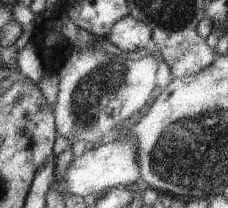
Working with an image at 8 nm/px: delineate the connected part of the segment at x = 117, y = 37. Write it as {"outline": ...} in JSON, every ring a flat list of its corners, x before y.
{"outline":[[127,16,119,22,115,22,115,26,109,30,109,34,105,38,113,46,117,46,117,48,121,48,128,53,144,48,154,48,151,26,147,26,133,16]]}

